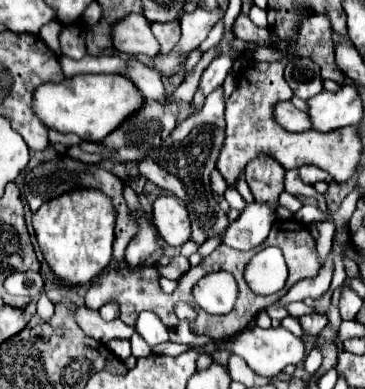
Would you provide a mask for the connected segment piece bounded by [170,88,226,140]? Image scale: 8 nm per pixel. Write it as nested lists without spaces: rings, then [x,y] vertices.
[[[223,88],[214,90],[206,97],[204,107],[200,113],[188,117],[184,122],[180,122],[180,124],[172,130],[170,138],[172,138],[172,140],[182,140],[194,126],[200,126],[200,124],[214,124],[214,126],[218,126],[218,128],[225,129],[225,104]]]

